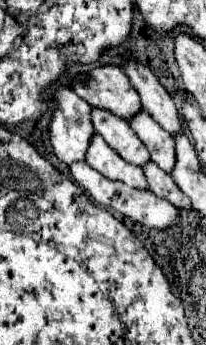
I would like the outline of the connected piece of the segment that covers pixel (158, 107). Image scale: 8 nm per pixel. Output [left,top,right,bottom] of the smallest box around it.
[123,59,181,135]

